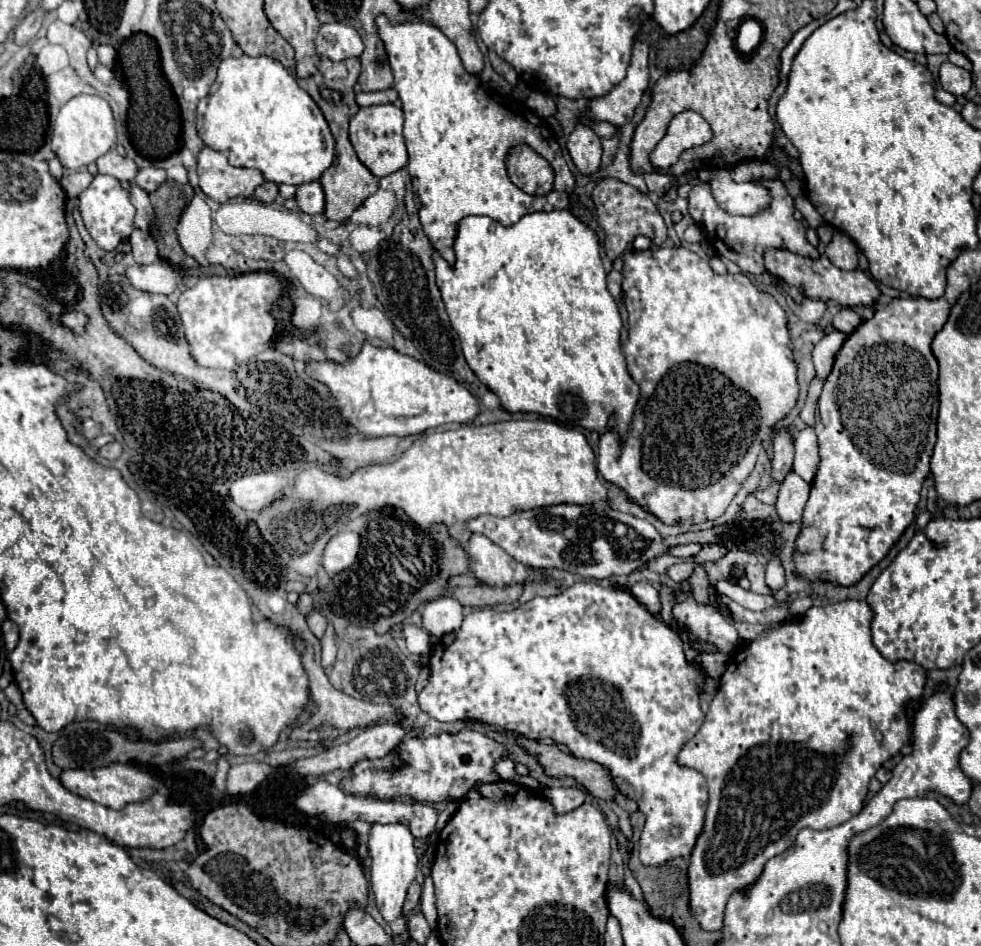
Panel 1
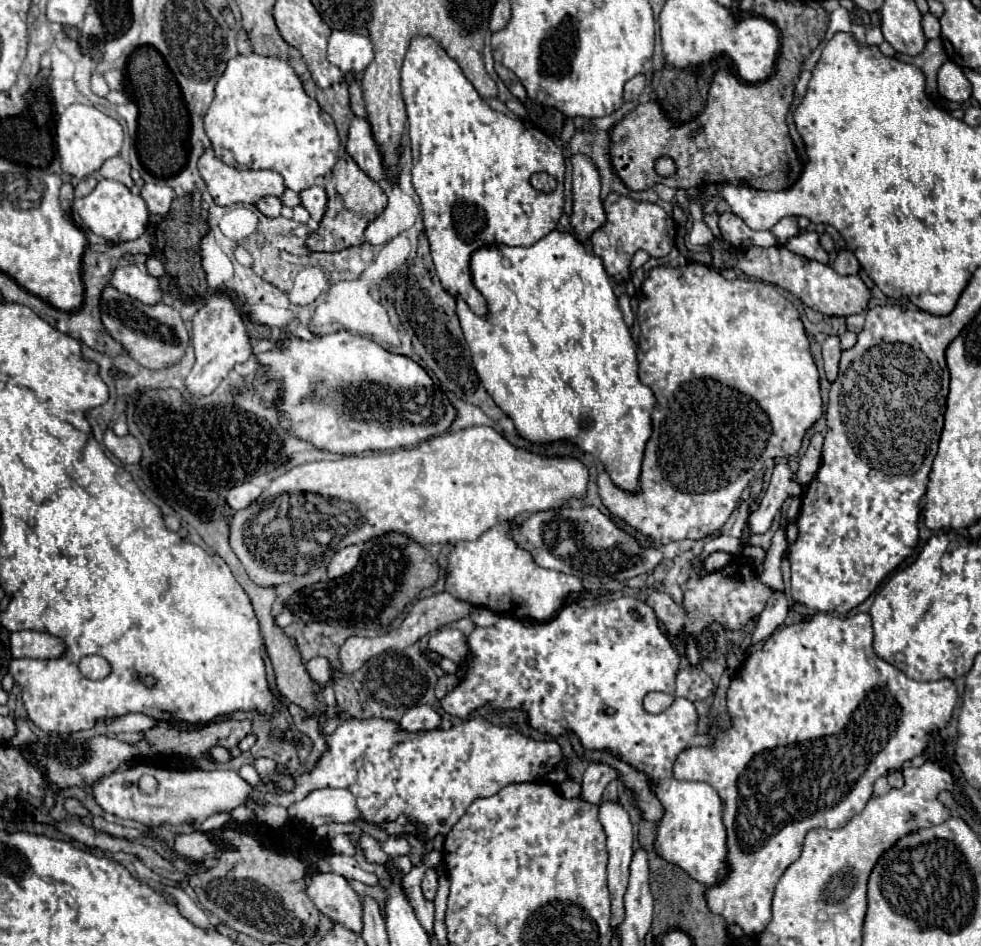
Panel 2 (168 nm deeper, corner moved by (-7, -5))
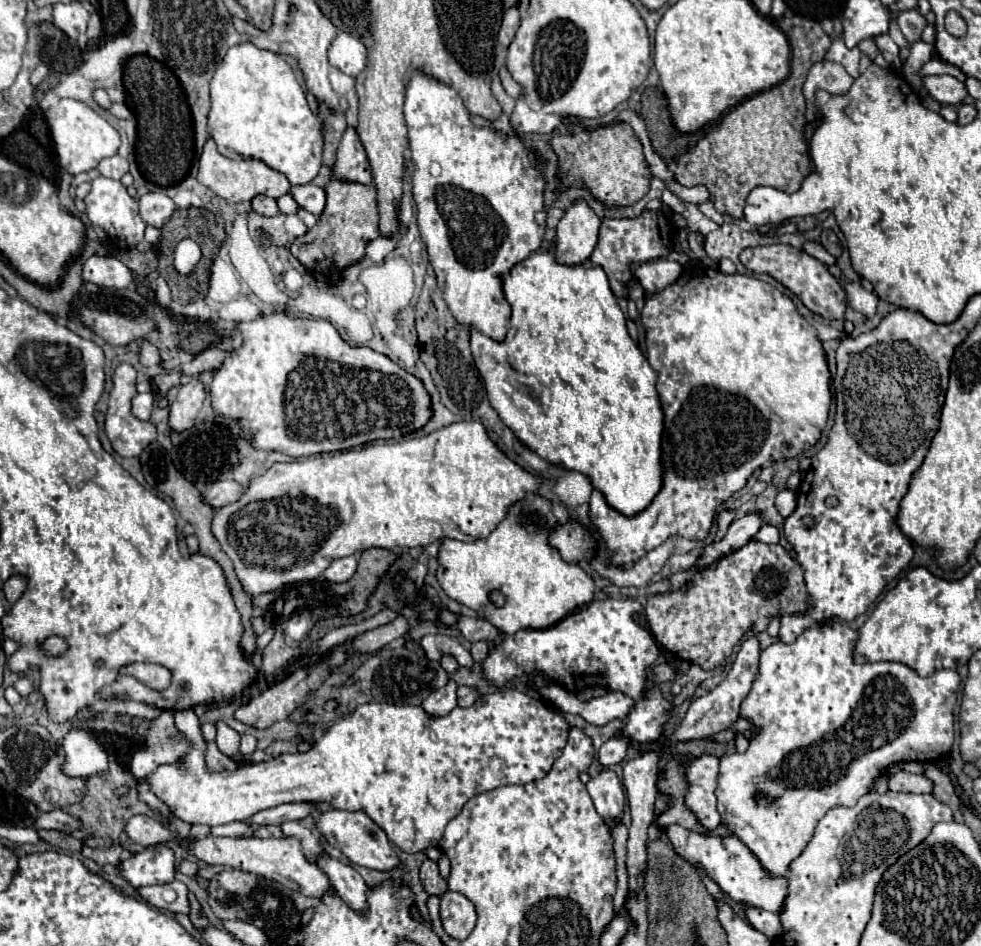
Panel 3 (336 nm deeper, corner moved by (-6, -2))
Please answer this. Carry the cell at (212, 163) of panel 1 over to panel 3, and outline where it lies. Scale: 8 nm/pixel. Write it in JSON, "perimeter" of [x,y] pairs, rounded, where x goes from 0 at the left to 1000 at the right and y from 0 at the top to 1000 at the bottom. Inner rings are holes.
{"perimeter":[[[212,146],[212,150],[208,152],[208,161],[204,165],[202,192],[212,197],[220,207],[228,209],[230,214],[251,214],[263,205],[271,205],[275,209],[285,209],[287,205],[296,203],[296,192],[292,190],[292,186],[273,178],[265,169],[234,169],[230,165],[226,165],[220,159],[220,152],[216,146]]]}

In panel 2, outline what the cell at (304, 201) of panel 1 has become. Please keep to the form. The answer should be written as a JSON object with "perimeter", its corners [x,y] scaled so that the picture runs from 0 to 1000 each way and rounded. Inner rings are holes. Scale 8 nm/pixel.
{"perimeter":[[[317,198],[317,200],[307,202],[307,217],[315,223],[315,227],[317,227],[321,234],[327,234],[329,225],[331,225],[331,219],[333,219],[331,200],[327,200],[327,198]]]}

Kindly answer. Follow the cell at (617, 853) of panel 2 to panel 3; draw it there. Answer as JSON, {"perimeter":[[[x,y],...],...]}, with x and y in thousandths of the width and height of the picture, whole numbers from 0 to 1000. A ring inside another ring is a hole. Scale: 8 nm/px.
{"perimeter":[[[614,814],[608,822],[601,822],[597,835],[608,852],[608,858],[614,863],[618,873],[624,877],[636,863],[636,833],[628,822],[626,814]]]}

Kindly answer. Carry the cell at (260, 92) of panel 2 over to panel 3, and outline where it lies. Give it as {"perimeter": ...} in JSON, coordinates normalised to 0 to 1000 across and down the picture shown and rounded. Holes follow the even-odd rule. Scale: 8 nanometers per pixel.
{"perimeter":[[[255,44],[234,51],[214,87],[214,104],[216,114],[212,121],[212,140],[220,148],[222,161],[226,161],[228,165],[267,169],[281,182],[287,182],[298,197],[314,195],[322,188],[328,175],[328,159],[330,159],[328,131],[316,116],[310,95],[306,93],[296,68],[287,59],[275,53],[265,53]]]}

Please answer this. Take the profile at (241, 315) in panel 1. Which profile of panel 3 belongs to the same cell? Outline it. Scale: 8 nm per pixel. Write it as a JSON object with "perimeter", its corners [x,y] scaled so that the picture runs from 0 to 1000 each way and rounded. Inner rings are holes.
{"perimeter":[[[194,400],[181,412],[179,423],[173,427],[173,452],[175,455],[192,455],[198,448],[198,442],[208,425],[208,406],[204,400]]]}

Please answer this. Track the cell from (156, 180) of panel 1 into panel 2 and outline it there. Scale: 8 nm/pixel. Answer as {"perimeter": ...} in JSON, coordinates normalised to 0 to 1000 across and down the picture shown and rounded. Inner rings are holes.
{"perimeter":[[[160,189],[154,193],[149,193],[144,200],[144,208],[150,217],[152,223],[152,234],[154,236],[164,236],[166,229],[172,225],[174,221],[174,212],[176,212],[176,200],[170,193],[166,193],[164,189]]]}

